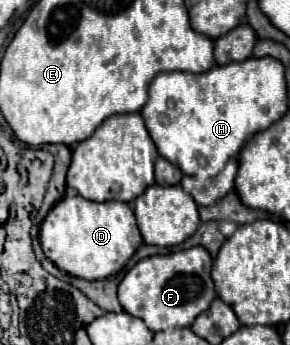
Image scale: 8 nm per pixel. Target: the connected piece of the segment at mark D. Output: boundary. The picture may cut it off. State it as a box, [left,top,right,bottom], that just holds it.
[39,192,143,280]

